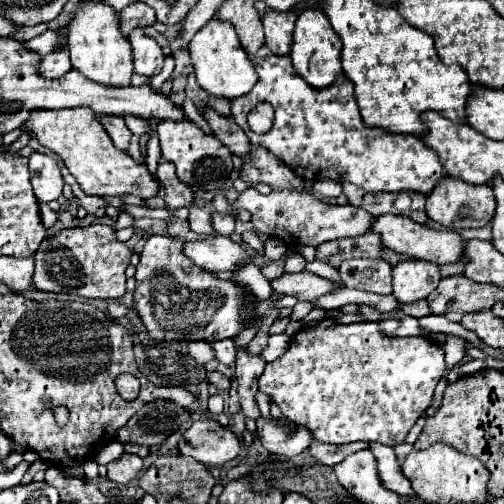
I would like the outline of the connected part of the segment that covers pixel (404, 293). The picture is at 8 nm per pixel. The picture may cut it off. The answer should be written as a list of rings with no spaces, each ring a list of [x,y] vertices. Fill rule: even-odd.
[[[403,260],[393,266],[393,296],[401,304],[427,298],[441,280],[439,266],[425,260]]]

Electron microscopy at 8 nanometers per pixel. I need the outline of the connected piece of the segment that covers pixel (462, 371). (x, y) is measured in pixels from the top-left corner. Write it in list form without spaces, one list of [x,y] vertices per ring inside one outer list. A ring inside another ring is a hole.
[[[470,360],[469,362],[464,363],[460,366],[458,370],[458,376],[465,377],[474,374],[476,372],[479,372],[483,366],[485,366],[485,362],[483,362],[483,360]]]

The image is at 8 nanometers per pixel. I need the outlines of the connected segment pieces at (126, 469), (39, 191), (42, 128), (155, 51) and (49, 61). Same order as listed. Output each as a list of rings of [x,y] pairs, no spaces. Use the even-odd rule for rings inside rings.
[[[123,454],[121,458],[107,464],[107,478],[115,484],[129,484],[143,470],[143,460],[135,454]]]
[[[33,152],[29,156],[29,170],[31,170],[31,184],[39,202],[51,202],[61,196],[63,178],[55,158]]]
[[[69,108],[69,110],[35,110],[29,116],[27,126],[33,130],[35,138],[49,150],[53,150],[67,166],[67,170],[77,178],[79,186],[89,196],[117,196],[135,194],[141,198],[153,198],[159,192],[159,182],[147,170],[145,164],[135,162],[127,152],[113,146],[109,134],[97,122],[97,116],[89,108]]]
[[[135,28],[129,34],[129,42],[133,46],[135,72],[143,74],[143,76],[159,74],[161,66],[163,66],[163,60],[165,60],[159,44],[151,36],[147,36],[143,28]]]
[[[67,50],[41,56],[41,62],[37,66],[37,72],[43,78],[61,78],[69,70],[71,70],[71,62],[69,62],[69,52]]]

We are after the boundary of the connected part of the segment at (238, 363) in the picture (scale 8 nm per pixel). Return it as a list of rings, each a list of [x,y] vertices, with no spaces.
[[[235,346],[237,350],[237,360],[235,360],[235,380],[237,380],[237,390],[239,390],[239,398],[241,398],[241,412],[247,418],[255,418],[259,416],[259,406],[255,402],[255,394],[257,394],[257,382],[259,376],[263,374],[265,368],[265,360],[261,356],[249,356],[247,346]]]

